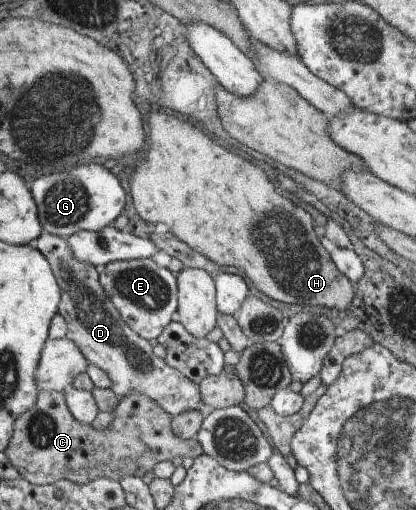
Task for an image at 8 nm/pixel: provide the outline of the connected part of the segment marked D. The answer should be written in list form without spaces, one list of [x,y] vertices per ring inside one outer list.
[[[43,231],[30,243],[41,251],[52,266],[59,280],[63,297],[60,303],[61,315],[67,323],[67,336],[80,347],[88,363],[103,369],[111,379],[111,389],[120,399],[129,393],[143,393],[156,400],[169,415],[179,415],[185,411],[200,411],[204,406],[200,385],[187,379],[183,373],[173,369],[167,362],[153,353],[153,347],[138,336],[121,319],[119,310],[106,296],[100,283],[100,274],[89,263],[77,259],[65,238]]]

